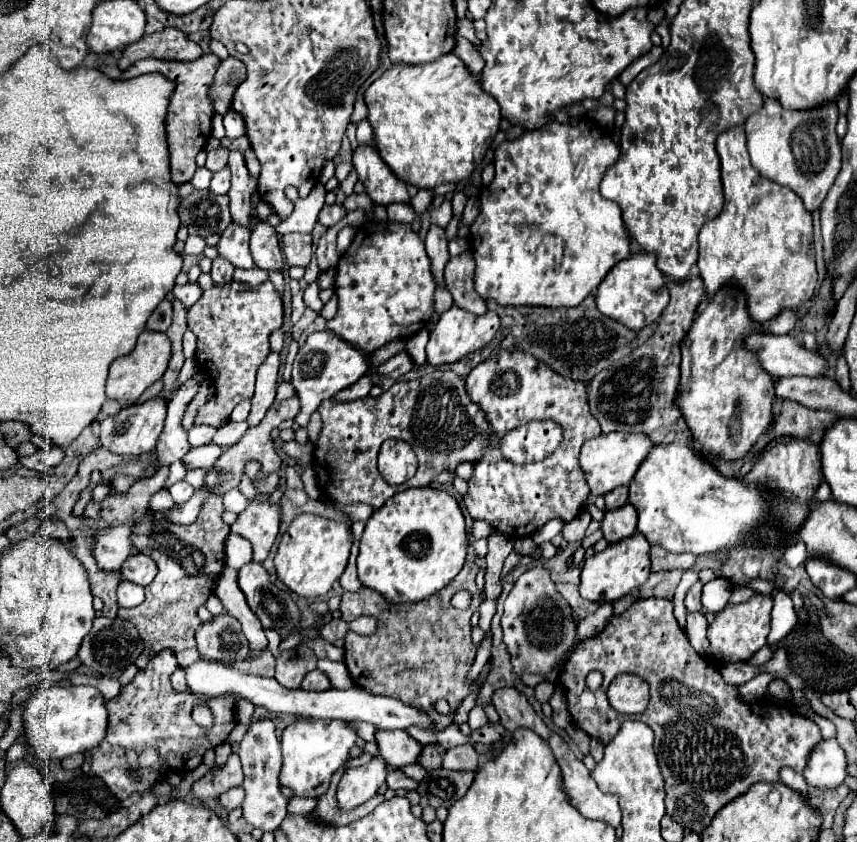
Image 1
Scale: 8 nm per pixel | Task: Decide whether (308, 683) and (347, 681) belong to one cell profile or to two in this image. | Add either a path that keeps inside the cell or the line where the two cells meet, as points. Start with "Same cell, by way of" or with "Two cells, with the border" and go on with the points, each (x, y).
Two cells, with the border (317, 668), (323, 670), (329, 676), (329, 679), (332, 683), (332, 688)

